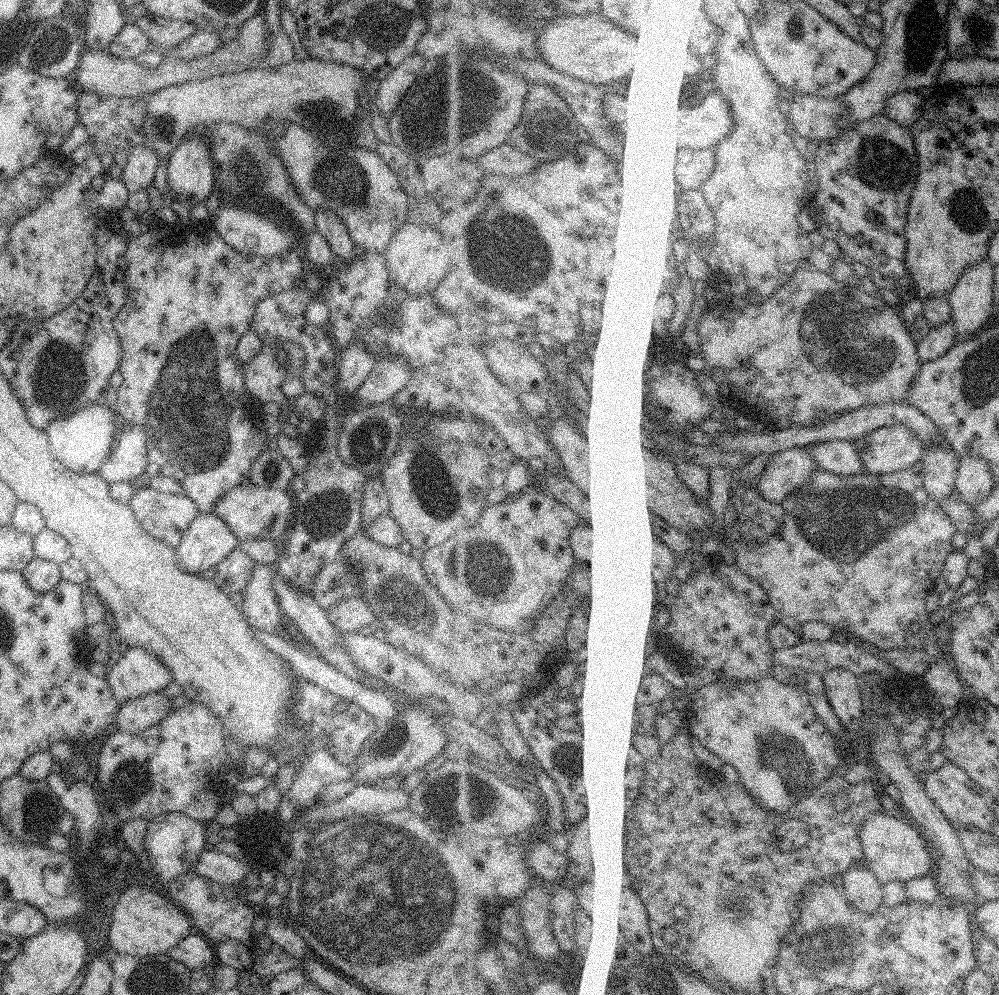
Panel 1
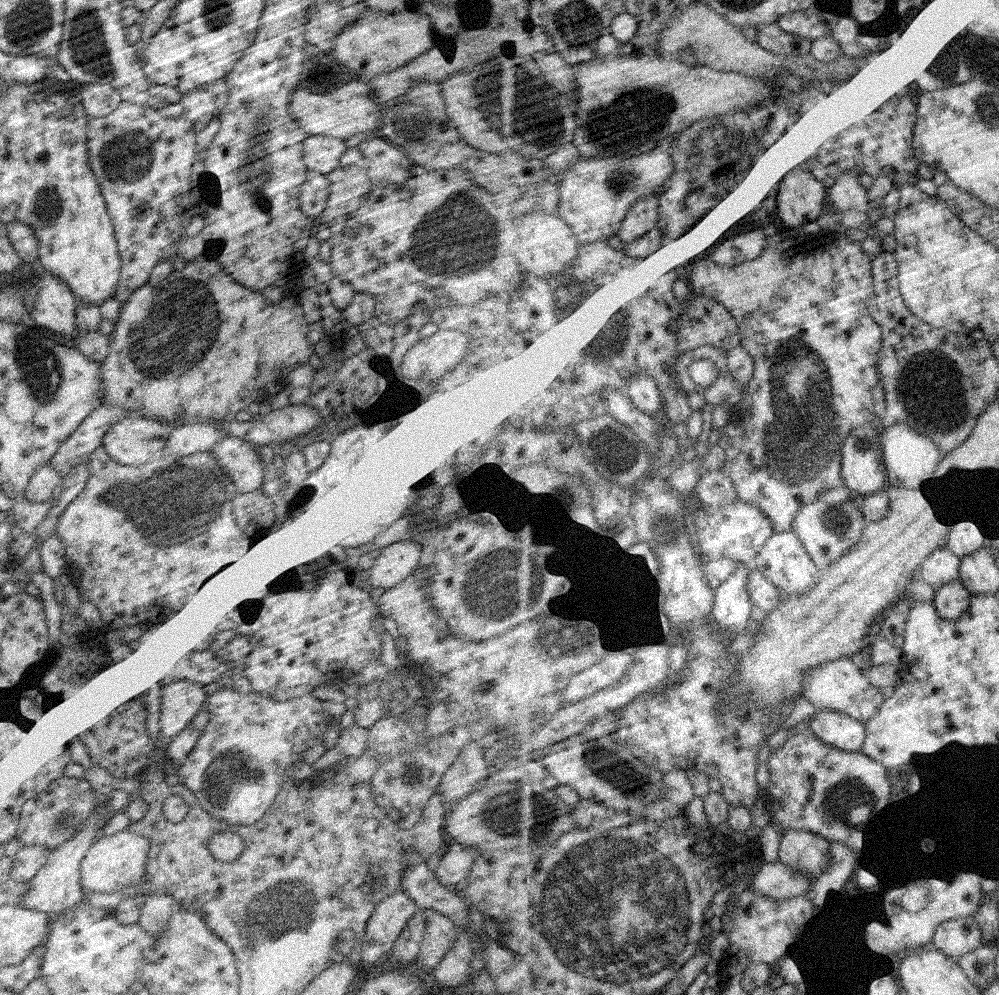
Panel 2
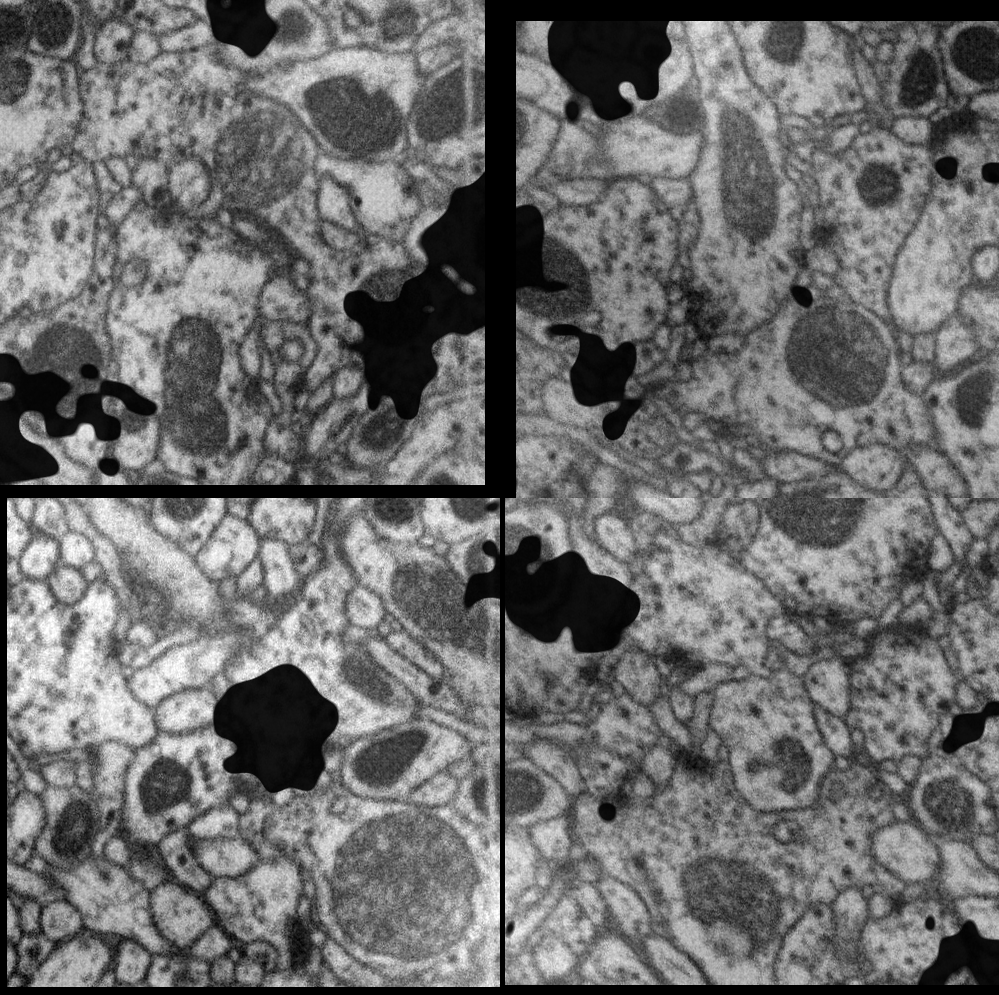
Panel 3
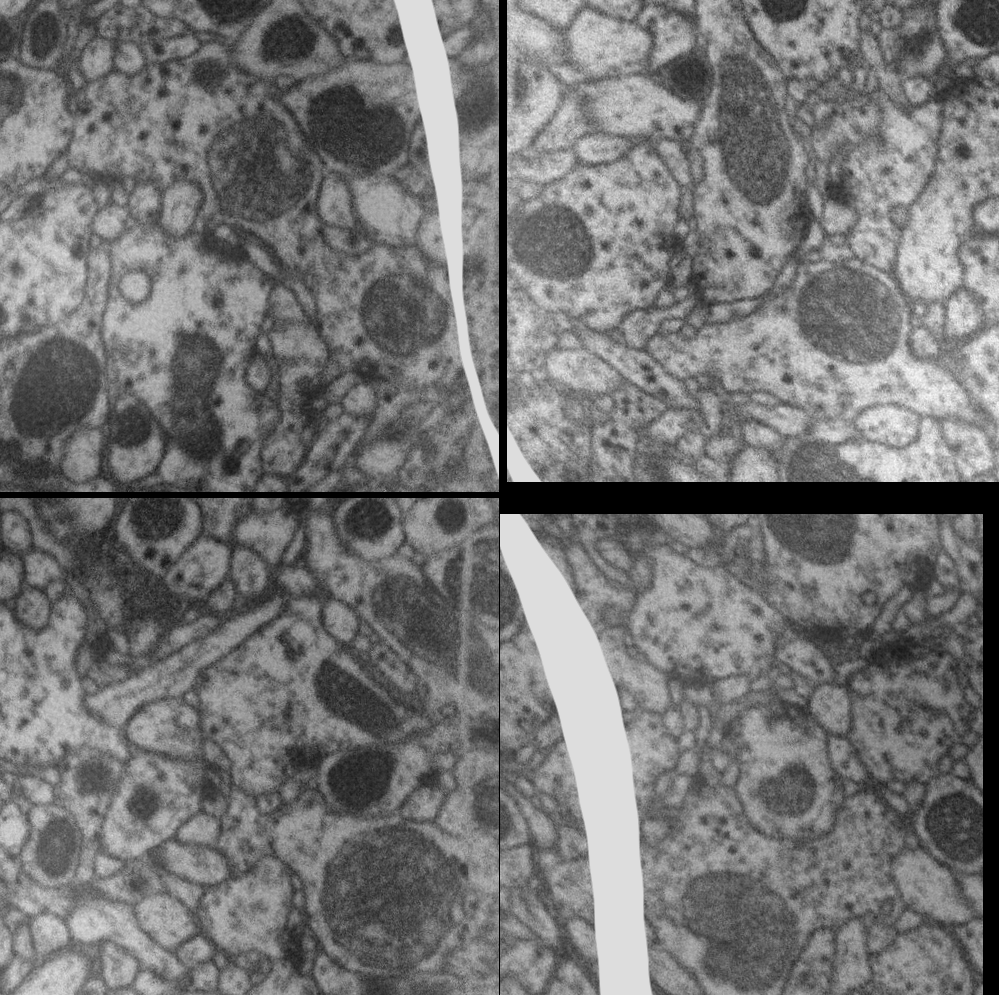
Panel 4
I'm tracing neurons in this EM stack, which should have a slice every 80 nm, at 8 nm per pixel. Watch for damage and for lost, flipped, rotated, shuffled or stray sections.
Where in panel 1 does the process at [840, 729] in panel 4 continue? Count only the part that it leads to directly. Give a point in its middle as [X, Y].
[843, 688]

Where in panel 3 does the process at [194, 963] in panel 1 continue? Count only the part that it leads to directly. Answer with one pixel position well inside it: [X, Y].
[214, 943]

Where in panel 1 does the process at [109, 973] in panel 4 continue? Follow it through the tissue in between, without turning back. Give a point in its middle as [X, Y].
[98, 975]

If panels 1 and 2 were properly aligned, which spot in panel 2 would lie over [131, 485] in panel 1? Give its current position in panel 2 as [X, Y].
[861, 500]

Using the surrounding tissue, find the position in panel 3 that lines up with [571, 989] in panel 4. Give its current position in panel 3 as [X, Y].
[613, 956]

